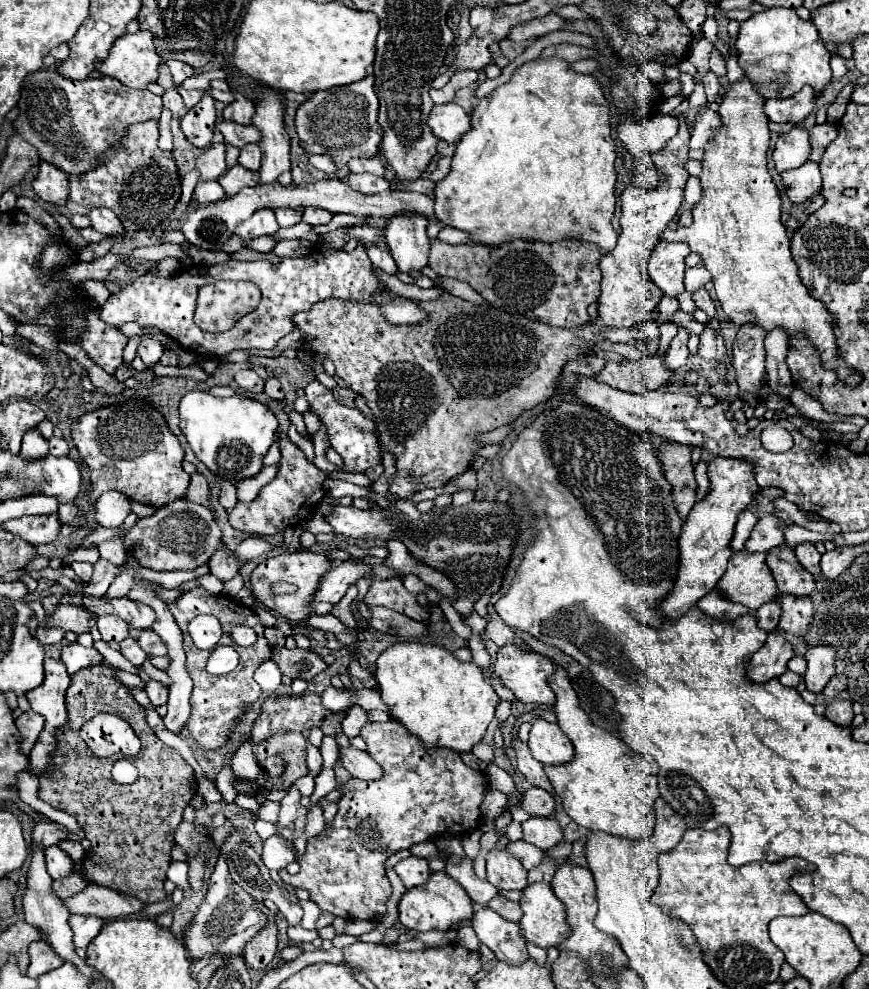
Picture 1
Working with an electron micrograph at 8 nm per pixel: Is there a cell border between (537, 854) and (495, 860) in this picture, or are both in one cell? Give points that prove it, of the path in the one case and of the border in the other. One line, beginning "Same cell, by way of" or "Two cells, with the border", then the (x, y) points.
Two cells, with the border (509, 842), (506, 845), (506, 851), (512, 857), (518, 859), (524, 866), (524, 869), (527, 870)

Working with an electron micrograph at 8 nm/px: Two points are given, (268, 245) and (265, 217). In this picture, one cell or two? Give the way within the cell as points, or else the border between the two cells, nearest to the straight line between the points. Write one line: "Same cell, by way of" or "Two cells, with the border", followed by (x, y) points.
Two cells, with the border (245, 242), (249, 241), (250, 239), (257, 239), (258, 237), (263, 236), (275, 236)

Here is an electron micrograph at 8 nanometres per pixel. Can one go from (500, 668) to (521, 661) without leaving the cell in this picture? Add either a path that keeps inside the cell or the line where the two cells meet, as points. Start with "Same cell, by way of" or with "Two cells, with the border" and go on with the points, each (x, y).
Same cell, by way of (510, 663)

